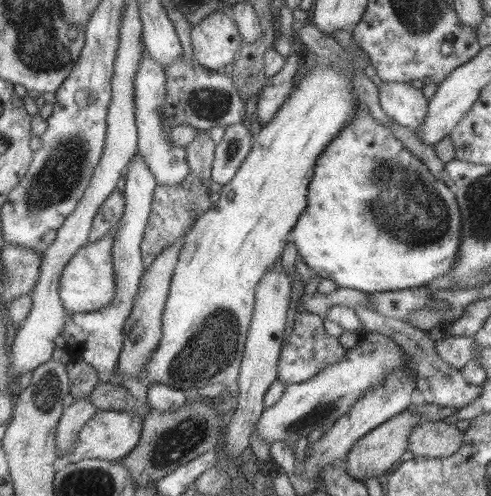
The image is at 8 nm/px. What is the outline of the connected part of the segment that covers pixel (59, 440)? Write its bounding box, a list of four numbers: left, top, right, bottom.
[55,396,96,457]

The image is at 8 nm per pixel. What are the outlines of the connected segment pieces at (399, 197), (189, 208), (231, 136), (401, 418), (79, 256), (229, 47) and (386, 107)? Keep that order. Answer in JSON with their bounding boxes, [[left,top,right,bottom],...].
[[291,105,461,293],[140,173,211,270],[210,122,253,185],[344,409,422,480],[58,235,115,313],[190,10,243,72],[378,83,428,132]]

